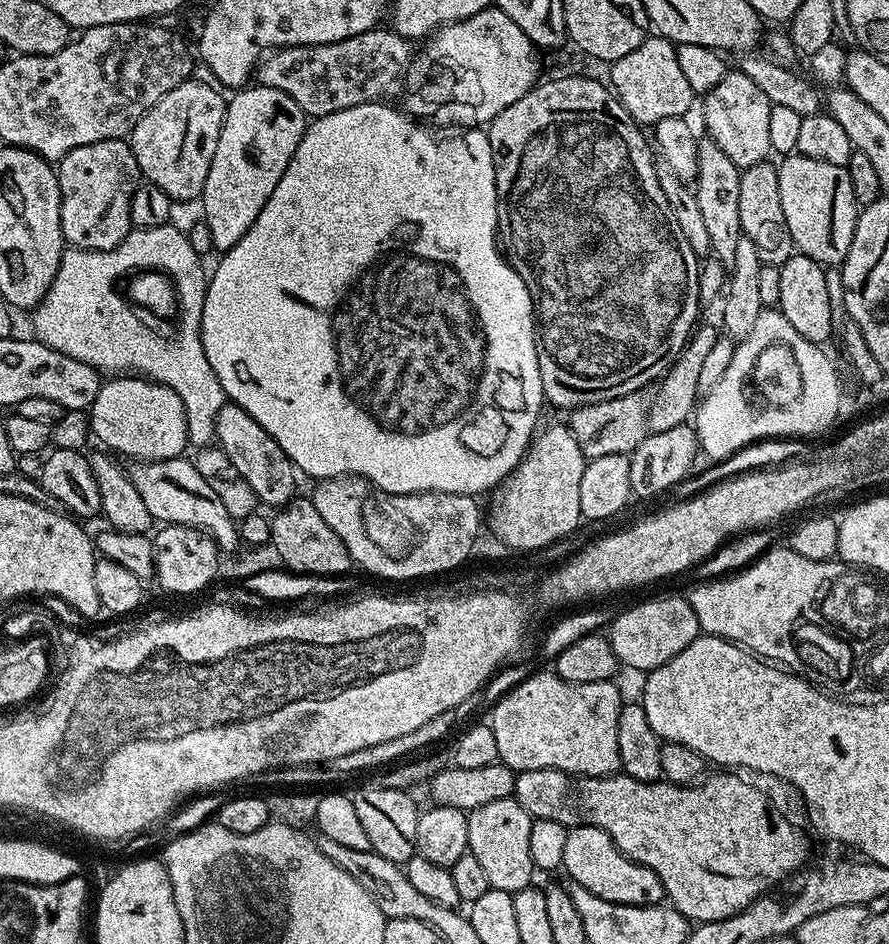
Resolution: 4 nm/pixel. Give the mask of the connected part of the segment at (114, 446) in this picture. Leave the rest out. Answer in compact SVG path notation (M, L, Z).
M114 376L101 386L88 409L89 431L105 449L148 463L183 455L189 447L189 424L182 398L172 387L145 377Z

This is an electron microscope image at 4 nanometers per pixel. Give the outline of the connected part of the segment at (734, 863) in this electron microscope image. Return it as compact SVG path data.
M553 768L526 770L516 773L514 796L533 820L562 822L567 829L585 824L606 830L622 854L658 874L671 907L677 908L690 922L706 924L738 915L810 860L807 838L792 828L762 789L743 780L740 777L743 775L728 770L717 772L720 772L717 776L709 775L703 782L685 786L667 782L647 784L623 774L573 776Z

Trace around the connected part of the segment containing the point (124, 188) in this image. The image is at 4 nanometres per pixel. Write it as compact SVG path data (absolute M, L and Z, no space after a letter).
M124 140L90 142L90 146L78 146L58 161L60 178L60 217L65 241L74 248L89 248L95 252L119 249L127 241L132 228L130 198L137 184L141 183L140 167L132 153L131 143Z

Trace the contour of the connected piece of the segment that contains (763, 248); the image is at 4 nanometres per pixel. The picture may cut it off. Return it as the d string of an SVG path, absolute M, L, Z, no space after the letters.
M772 162L755 164L743 169L738 186L738 218L742 218L744 239L754 242L760 252L760 263L784 264L796 252L796 243L790 238L786 214L782 214L782 198L778 195L777 165Z

